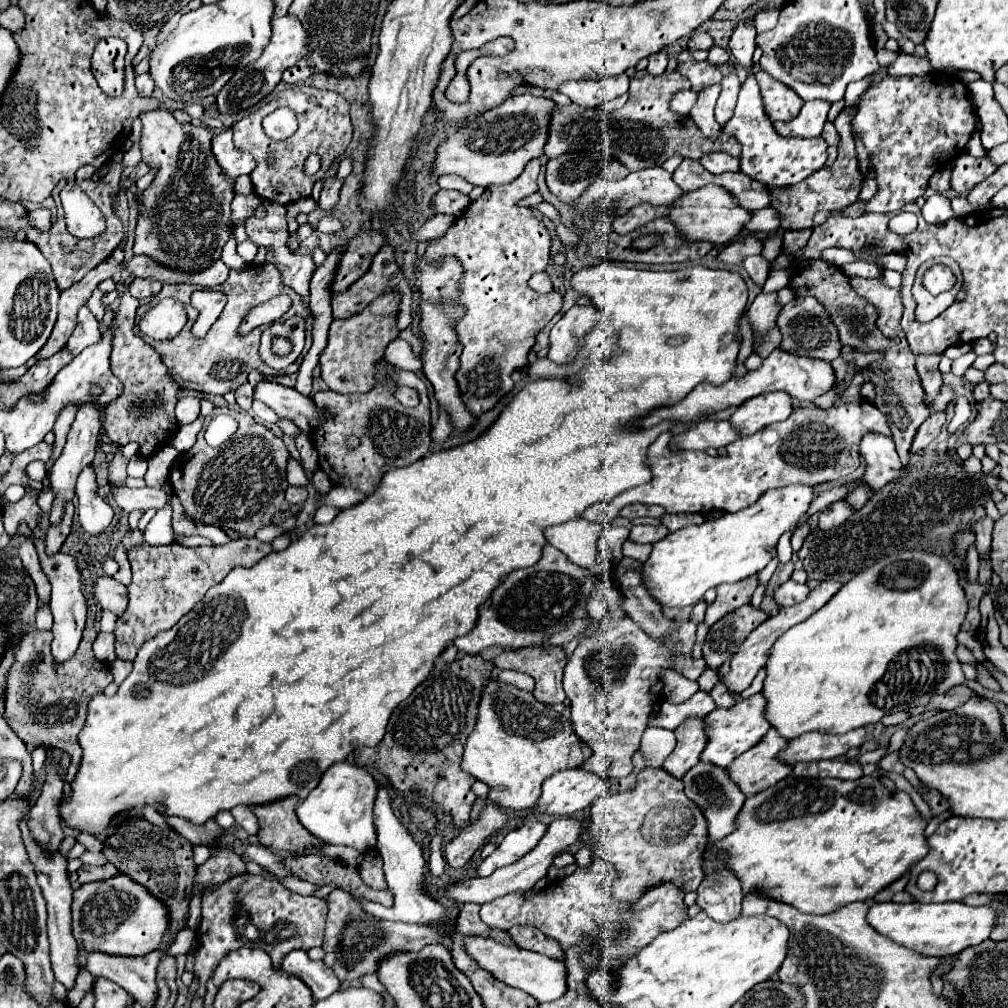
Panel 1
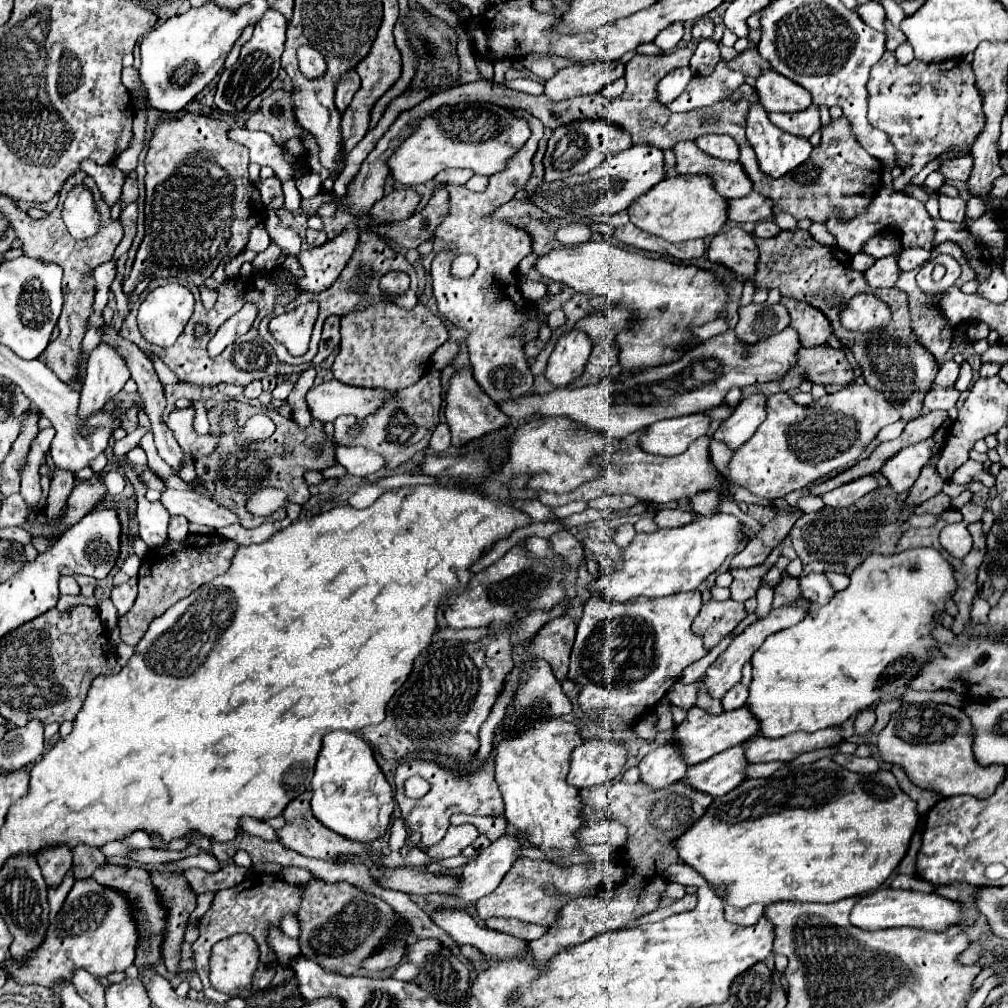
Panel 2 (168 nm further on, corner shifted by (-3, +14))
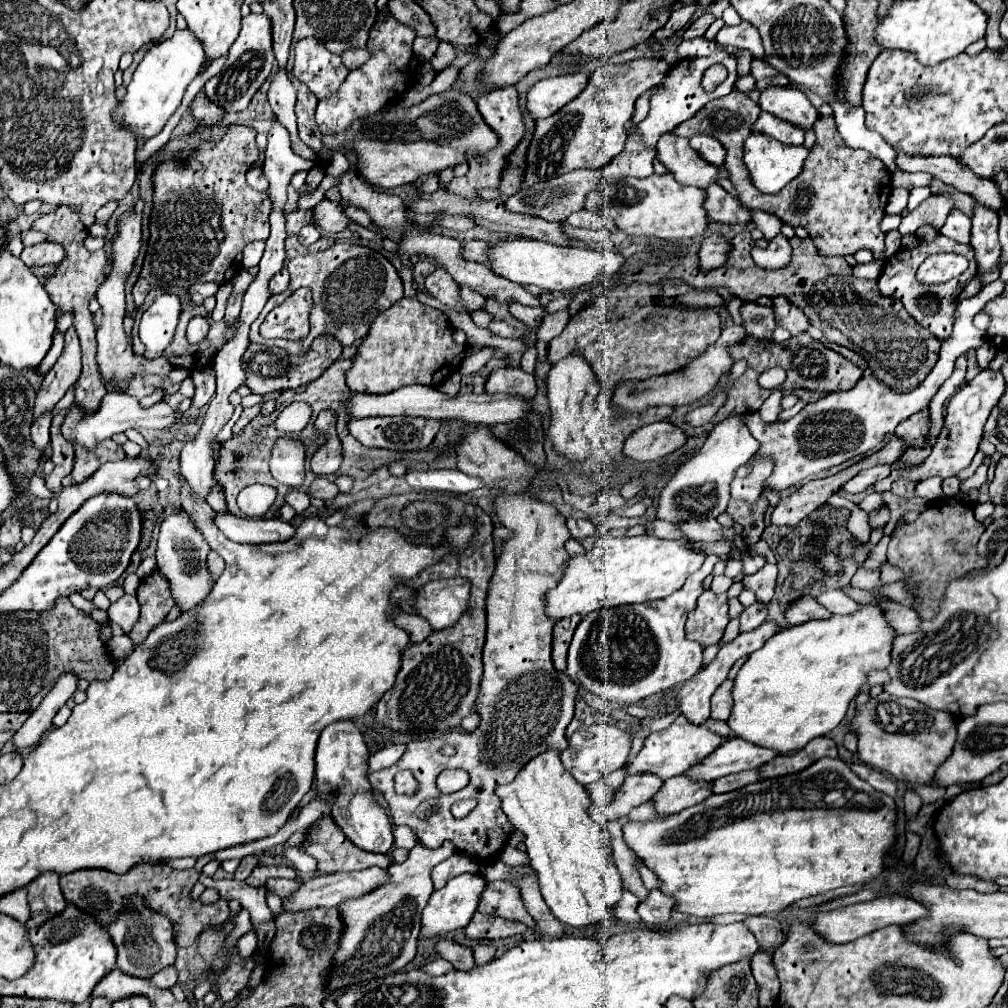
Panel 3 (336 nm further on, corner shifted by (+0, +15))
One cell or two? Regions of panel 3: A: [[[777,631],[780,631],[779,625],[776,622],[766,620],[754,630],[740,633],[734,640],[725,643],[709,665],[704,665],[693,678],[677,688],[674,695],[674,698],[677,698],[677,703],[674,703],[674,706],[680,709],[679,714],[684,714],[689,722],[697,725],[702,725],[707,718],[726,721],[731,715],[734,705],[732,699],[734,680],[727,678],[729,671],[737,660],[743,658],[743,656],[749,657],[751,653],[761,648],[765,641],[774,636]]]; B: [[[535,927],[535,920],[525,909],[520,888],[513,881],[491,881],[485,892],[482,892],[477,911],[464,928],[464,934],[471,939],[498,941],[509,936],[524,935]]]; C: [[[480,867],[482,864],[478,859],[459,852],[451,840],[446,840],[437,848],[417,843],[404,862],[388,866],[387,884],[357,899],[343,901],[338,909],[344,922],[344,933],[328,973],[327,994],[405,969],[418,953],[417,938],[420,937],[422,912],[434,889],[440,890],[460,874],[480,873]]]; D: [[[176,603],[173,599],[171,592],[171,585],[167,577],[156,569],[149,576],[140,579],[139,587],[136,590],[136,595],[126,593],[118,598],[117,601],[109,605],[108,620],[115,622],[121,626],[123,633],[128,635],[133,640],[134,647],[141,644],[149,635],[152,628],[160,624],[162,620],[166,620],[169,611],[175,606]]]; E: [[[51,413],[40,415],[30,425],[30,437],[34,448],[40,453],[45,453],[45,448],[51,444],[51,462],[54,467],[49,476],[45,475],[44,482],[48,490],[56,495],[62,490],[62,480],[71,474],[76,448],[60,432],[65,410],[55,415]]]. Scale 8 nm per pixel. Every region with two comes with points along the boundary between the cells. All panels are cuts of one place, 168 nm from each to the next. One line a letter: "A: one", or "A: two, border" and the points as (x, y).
A: two, border (728, 679), (715, 690), (710, 698), (710, 717)
B: two, border (477, 911), (517, 920), (522, 922), (529, 930)
C: two, border (458, 851), (437, 863), (430, 870), (430, 880), (434, 888)
D: two, border (136, 595), (139, 606), (138, 617), (128, 634)
E: two, border (52, 415), (49, 425), (50, 443)

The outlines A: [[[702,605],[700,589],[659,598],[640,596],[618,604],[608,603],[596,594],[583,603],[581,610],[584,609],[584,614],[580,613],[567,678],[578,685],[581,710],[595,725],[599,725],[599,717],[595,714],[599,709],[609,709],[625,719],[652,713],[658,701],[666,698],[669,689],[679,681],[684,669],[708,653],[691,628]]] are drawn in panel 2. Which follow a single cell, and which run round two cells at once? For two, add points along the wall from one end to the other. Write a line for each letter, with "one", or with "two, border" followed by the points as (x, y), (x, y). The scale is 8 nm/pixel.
A: one

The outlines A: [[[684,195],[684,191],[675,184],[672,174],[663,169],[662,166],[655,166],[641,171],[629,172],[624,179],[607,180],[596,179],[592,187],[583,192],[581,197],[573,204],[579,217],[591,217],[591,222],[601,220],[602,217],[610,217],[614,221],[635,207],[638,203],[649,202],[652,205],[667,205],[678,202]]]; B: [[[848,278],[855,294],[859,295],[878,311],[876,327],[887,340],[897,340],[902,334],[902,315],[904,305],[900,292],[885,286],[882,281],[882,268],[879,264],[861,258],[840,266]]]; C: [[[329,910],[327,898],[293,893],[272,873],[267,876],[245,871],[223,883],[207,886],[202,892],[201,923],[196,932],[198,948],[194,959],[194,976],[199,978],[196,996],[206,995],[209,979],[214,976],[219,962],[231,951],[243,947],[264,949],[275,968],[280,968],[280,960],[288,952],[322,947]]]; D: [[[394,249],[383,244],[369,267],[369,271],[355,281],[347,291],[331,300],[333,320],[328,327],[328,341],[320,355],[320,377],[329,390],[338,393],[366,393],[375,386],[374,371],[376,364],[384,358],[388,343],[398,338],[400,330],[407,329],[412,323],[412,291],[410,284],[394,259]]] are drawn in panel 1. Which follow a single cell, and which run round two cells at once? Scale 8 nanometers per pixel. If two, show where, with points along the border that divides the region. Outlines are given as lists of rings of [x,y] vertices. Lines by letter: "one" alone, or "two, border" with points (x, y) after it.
A: one
B: two, border (880, 277), (866, 278), (852, 275), (848, 278)
C: one
D: two, border (333, 318), (359, 313), (381, 294), (394, 291), (399, 296), (396, 324), (400, 329)

